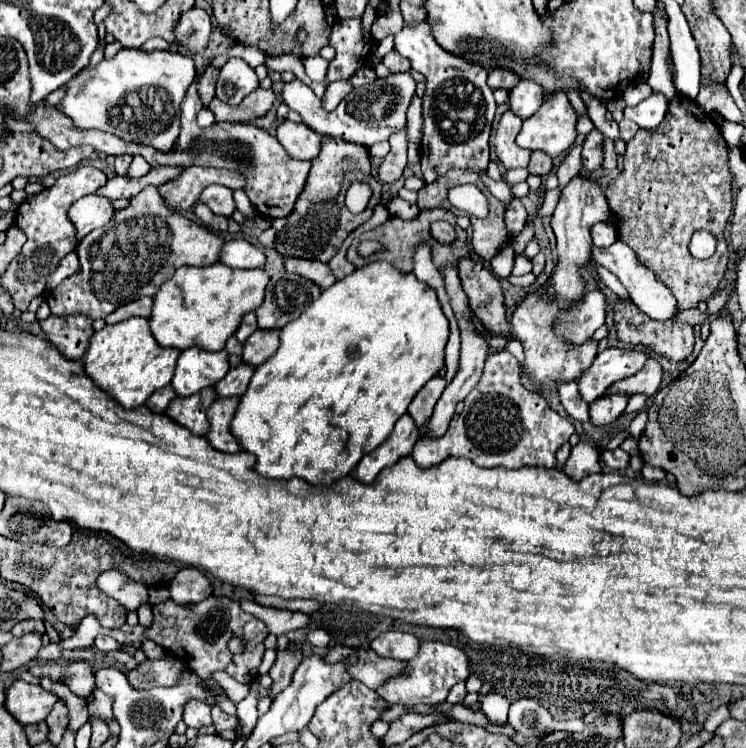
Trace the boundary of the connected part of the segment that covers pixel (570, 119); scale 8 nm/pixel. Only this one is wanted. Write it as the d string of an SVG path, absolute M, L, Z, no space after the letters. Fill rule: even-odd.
M566 94L546 98L540 110L524 120L516 144L526 150L540 150L556 158L576 140L576 114Z

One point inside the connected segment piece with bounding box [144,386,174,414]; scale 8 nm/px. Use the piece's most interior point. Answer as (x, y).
(158, 402)

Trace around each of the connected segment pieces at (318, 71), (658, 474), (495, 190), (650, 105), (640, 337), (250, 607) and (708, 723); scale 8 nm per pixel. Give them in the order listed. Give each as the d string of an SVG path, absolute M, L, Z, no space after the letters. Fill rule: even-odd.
M321 56L303 58L302 62L304 62L304 68L306 68L306 74L308 74L312 80L320 82L320 80L326 79L329 62Z
M644 466L642 468L642 476L644 476L644 480L648 480L648 482L662 482L664 478L666 478L666 472L662 470L662 468L656 468L656 466Z
M482 174L480 178L482 178L482 182L486 184L486 188L490 190L490 194L492 194L492 196L496 196L498 200L502 200L502 202L504 202L504 206L506 206L506 210L508 210L508 208L510 208L510 200L512 200L512 194L510 194L508 184L506 184L504 180L494 182L488 174Z
M654 92L654 94L648 96L646 100L642 100L638 106L626 108L626 110L624 110L624 116L630 118L630 120L634 120L640 128L652 130L652 128L656 128L656 126L664 120L666 110L668 110L666 98L664 98L662 94L656 94L656 92Z
M620 298L614 304L614 324L616 324L616 332L618 332L620 342L650 348L656 354L660 354L668 360L674 360L674 362L680 362L680 360L688 358L694 350L694 328L692 326L680 321L668 320L664 323L652 320L640 310L634 310L634 308L626 306L626 298L624 300Z
M242 598L242 608L250 612L252 616L260 618L266 622L268 630L276 636L286 634L290 630L300 630L308 626L308 616L302 612L288 612L288 610L278 610L278 608L264 608L252 600Z
M720 706L720 708L716 708L716 710L712 710L710 714L708 714L708 718L704 720L704 730L708 730L708 732L714 732L726 718L730 718L730 712L728 712L728 706Z

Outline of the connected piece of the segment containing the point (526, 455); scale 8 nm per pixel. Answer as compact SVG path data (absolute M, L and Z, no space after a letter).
M506 350L498 356L488 356L480 382L464 400L464 412L452 418L442 440L430 436L420 438L412 450L414 462L420 468L432 468L446 460L446 456L464 456L484 468L554 468L554 452L574 434L574 426L568 418L554 412L542 396L522 388L518 370L516 358Z

